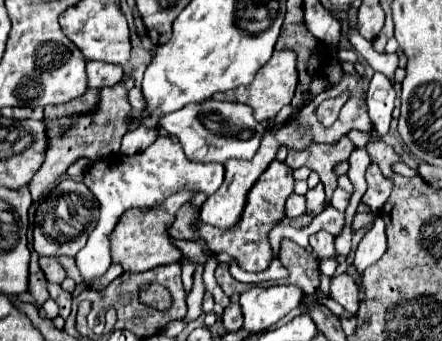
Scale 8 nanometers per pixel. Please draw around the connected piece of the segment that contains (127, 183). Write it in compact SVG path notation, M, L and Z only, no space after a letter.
M161 133L153 145L149 145L145 151L135 155L123 155L115 153L105 159L95 161L89 171L83 177L85 185L91 189L91 193L97 197L101 205L101 219L93 233L89 235L87 245L75 255L77 269L83 277L83 283L91 287L91 283L105 275L109 269L111 255L109 255L109 235L113 233L115 225L119 223L121 215L131 207L155 207L161 205L169 195L177 191L197 191L211 195L215 193L223 183L223 165L221 163L193 163L185 157L179 141L175 141L171 135Z

